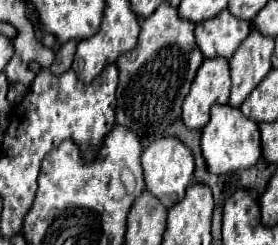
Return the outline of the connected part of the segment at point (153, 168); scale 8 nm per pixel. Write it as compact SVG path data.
M162 137L152 141L144 153L142 153L142 167L144 167L144 181L146 181L146 189L160 199L160 203L164 203L164 207L172 207L176 205L184 193L186 187L192 183L192 173L194 173L194 157L192 151L174 137Z

